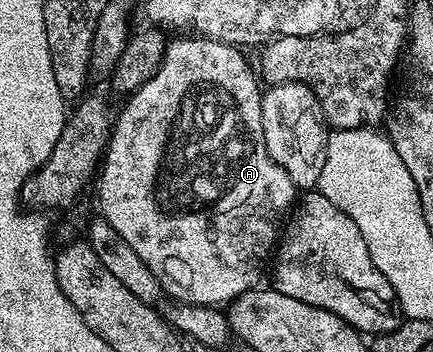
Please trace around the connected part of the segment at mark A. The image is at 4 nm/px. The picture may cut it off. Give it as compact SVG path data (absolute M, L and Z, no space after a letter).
M198 35L176 37L179 37L176 41L168 40L167 51L163 54L163 62L160 63L159 70L126 98L127 106L124 107L123 114L120 117L118 114L114 118L111 140L107 142L106 150L101 158L101 172L97 177L97 185L99 181L98 212L111 224L113 231L117 231L117 235L121 235L121 239L125 239L125 243L129 243L129 247L133 247L133 251L141 255L145 267L149 267L149 271L153 271L153 275L159 280L160 290L166 296L168 293L172 302L219 307L224 303L234 301L245 291L256 288L260 284L259 276L263 273L263 264L266 261L268 264L280 240L281 222L288 210L292 208L297 197L297 190L293 179L289 179L289 175L272 159L267 150L263 134L263 93L261 88L259 89L261 81L253 65L253 70L251 70L251 65L243 54L246 52L240 46L227 45L223 41L213 40L212 37Z

